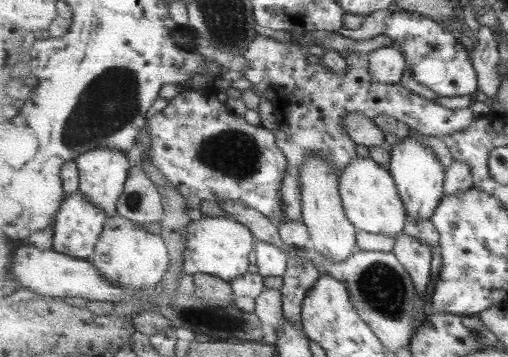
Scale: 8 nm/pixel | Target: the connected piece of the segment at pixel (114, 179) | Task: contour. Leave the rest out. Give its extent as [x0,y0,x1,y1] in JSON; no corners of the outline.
[75,148,132,217]

